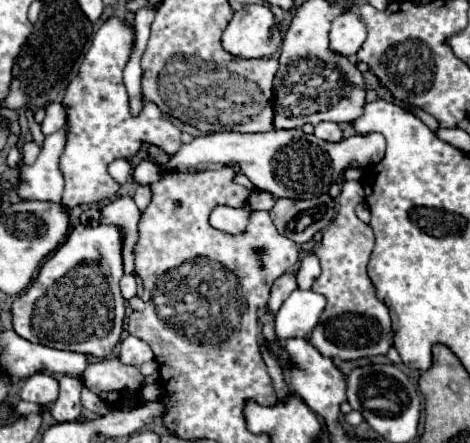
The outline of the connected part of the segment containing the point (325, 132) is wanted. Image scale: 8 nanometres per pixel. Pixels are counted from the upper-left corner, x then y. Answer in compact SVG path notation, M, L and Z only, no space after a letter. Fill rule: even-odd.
M320 122L314 126L314 134L328 142L338 142L342 138L342 130L336 122Z

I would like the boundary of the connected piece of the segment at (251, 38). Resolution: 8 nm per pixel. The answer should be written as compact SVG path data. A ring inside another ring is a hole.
M246 4L234 12L222 44L234 56L264 58L278 52L282 42L278 20L268 4Z

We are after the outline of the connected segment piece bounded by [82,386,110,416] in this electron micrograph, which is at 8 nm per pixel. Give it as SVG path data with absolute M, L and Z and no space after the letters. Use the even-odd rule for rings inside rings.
M86 386L82 388L82 406L98 416L104 416L104 412L110 412L110 408L96 394L92 394Z

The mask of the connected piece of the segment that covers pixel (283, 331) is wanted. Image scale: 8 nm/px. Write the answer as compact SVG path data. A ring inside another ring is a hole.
M296 288L276 312L276 336L280 336L280 340L308 338L324 306L326 298L322 294Z

